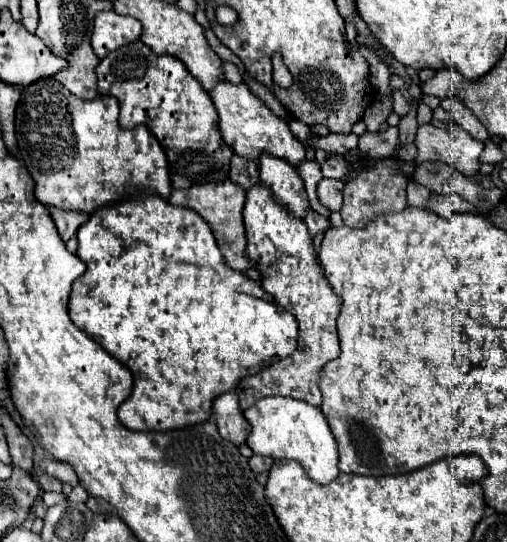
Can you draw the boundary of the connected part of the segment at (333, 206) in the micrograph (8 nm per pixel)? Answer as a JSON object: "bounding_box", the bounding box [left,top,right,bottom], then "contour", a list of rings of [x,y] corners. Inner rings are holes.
{"bounding_box":[318,178,342,212],"contour":[[[322,178],[318,182],[318,200],[322,206],[326,206],[330,212],[338,212],[342,208],[342,180]]]}

